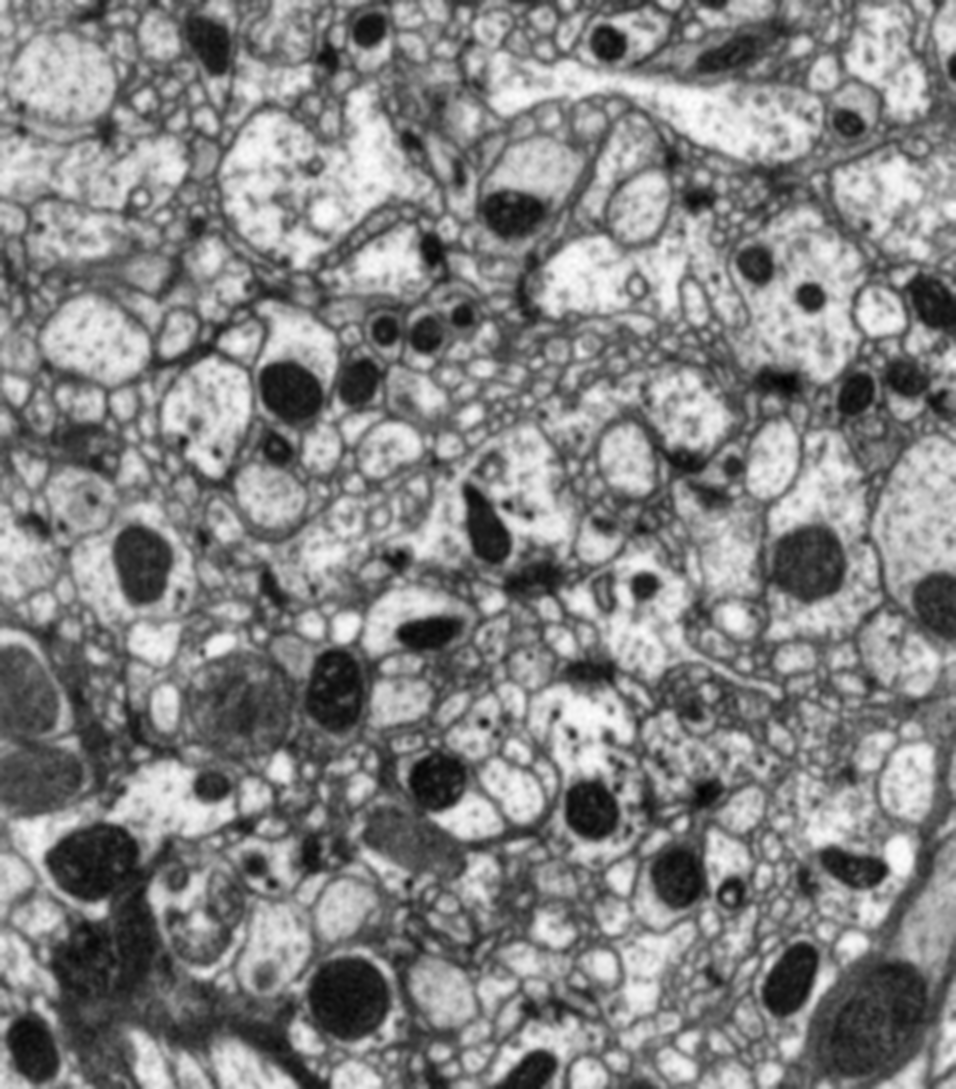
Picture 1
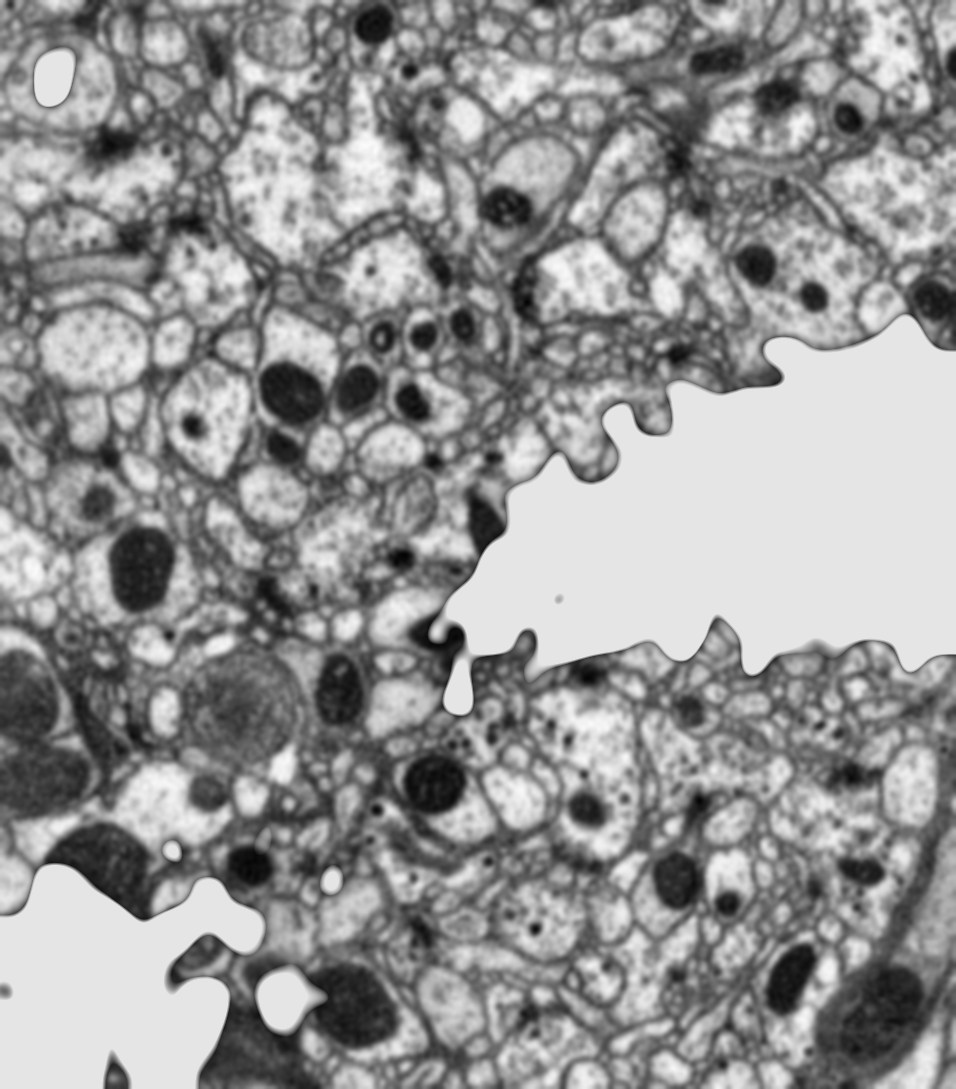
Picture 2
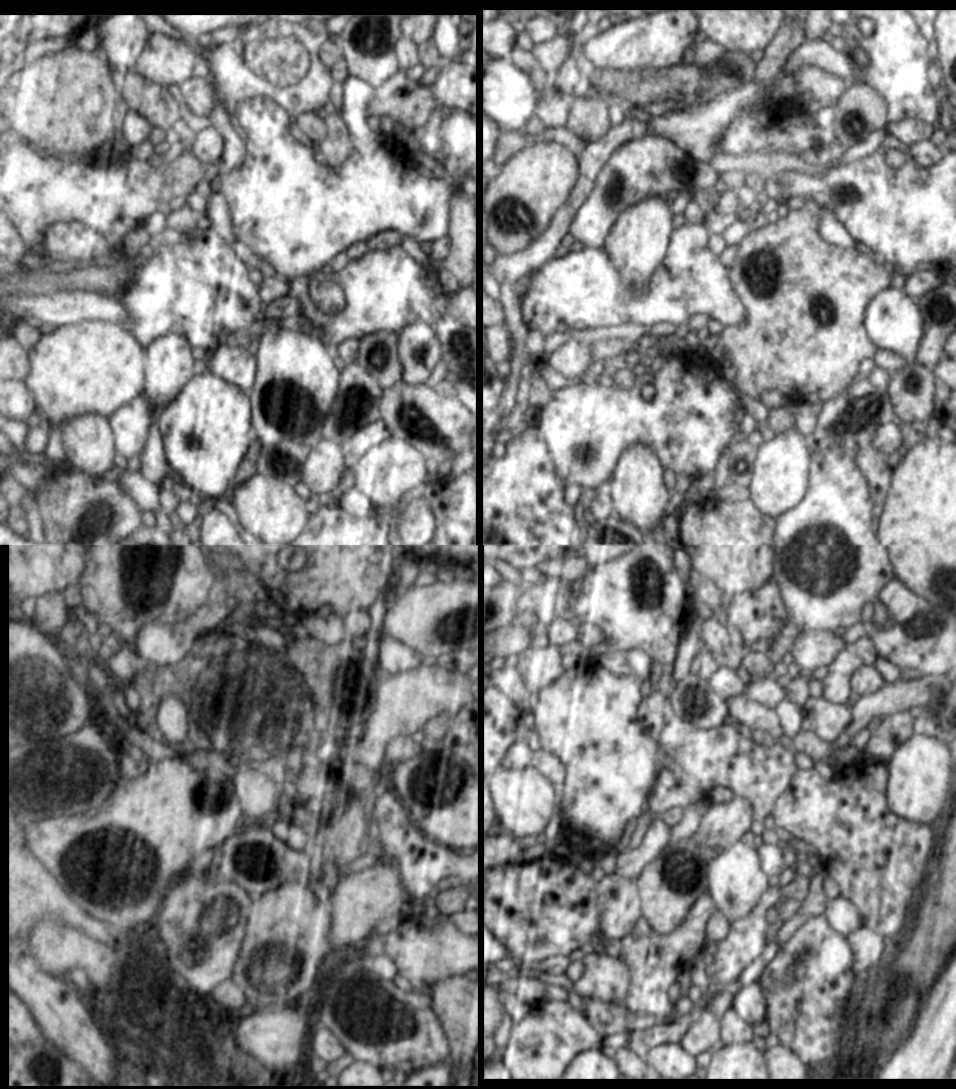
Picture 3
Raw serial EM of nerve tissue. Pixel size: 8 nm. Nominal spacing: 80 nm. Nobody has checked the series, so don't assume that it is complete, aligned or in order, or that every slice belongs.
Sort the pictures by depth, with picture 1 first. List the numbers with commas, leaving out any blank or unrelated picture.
1, 2, 3

